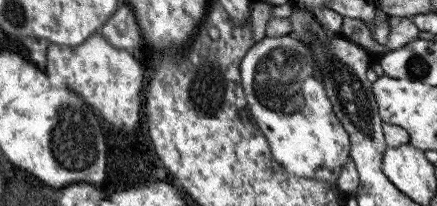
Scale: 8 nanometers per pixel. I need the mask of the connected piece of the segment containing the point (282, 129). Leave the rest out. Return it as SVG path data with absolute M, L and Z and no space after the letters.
M293 35L264 37L256 42L241 59L240 75L247 97L248 113L262 130L274 159L296 177L322 180L331 187L336 184L342 166L350 160L350 136L333 112L325 92L318 63L311 49Z

